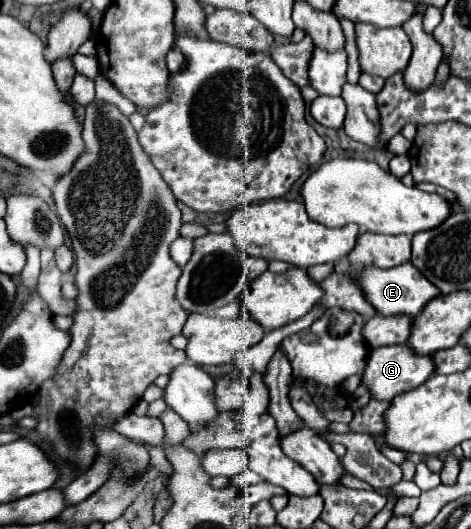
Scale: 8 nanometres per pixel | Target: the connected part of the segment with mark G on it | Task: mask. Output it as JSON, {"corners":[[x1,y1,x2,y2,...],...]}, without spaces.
{"corners":[[391,345,391,347,379,347,379,349,371,351,371,355,367,359,367,367,363,371,361,383,367,385,373,399,391,401,395,395,405,393,413,387,419,387,433,371,435,371,435,367,433,367,431,357,411,355,411,349,405,347,405,345]]}

